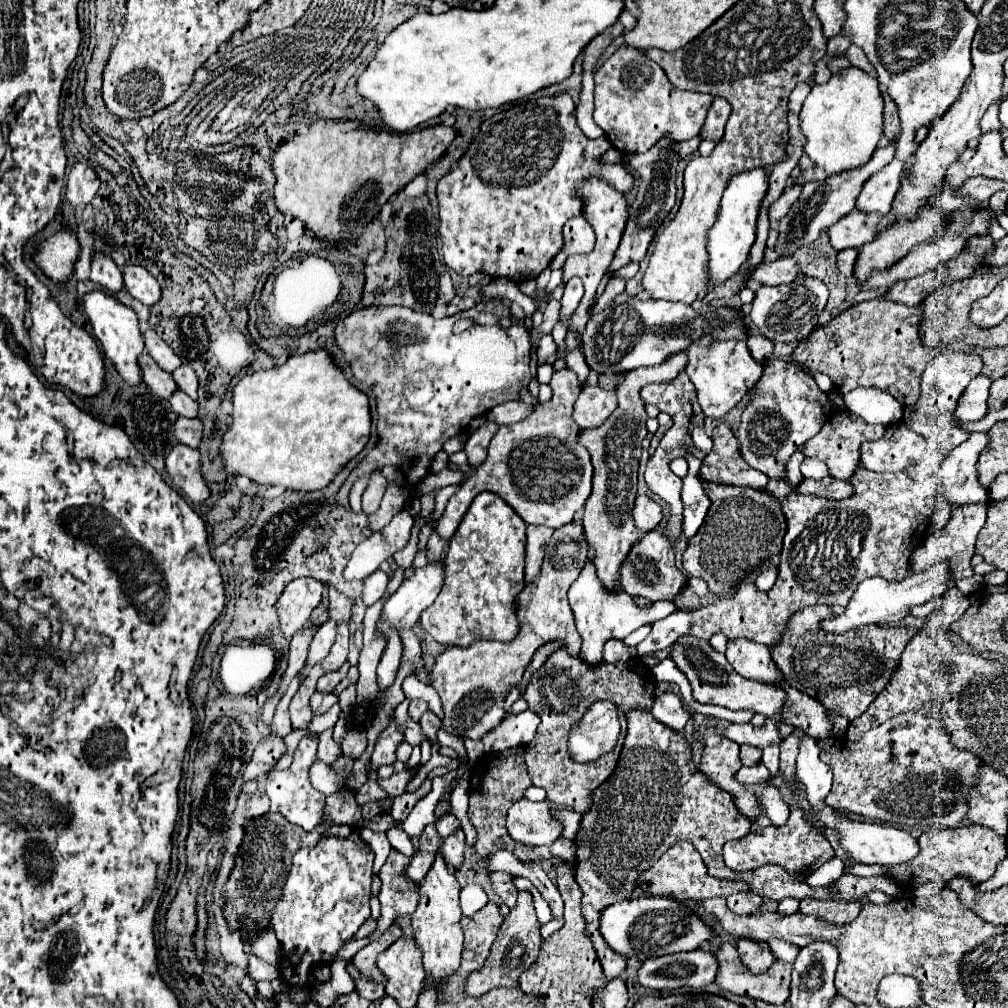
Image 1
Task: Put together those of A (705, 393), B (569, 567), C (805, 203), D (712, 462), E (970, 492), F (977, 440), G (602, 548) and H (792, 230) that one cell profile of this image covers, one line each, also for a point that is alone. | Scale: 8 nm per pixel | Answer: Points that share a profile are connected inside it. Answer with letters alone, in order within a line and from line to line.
A
B
C H
D
E F
G

